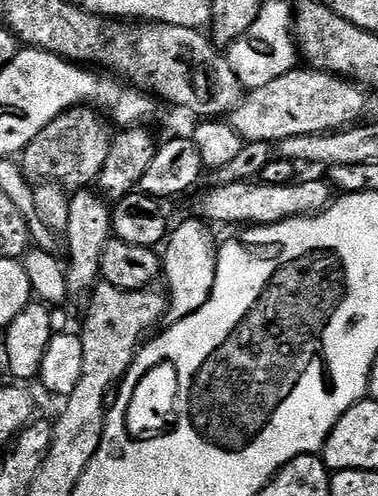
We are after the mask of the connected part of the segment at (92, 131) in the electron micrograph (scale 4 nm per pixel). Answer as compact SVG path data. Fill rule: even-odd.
M91 106L71 108L54 118L54 122L50 122L50 126L24 148L24 174L29 181L51 182L65 190L87 189L99 181L106 154L110 154L113 135L109 121L97 109Z

